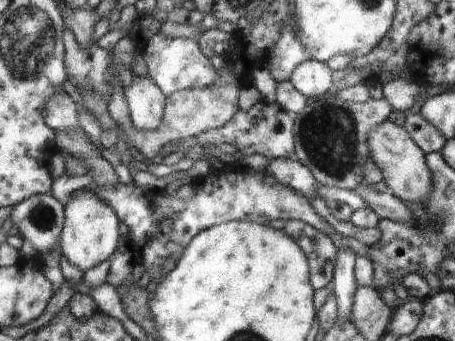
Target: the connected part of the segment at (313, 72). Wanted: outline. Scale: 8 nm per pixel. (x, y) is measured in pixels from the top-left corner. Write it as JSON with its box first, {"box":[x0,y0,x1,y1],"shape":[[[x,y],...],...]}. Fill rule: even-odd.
{"box":[289,60,332,98],"shape":[[[305,60],[296,66],[289,77],[291,88],[307,98],[320,97],[332,90],[332,72],[327,63]]]}

